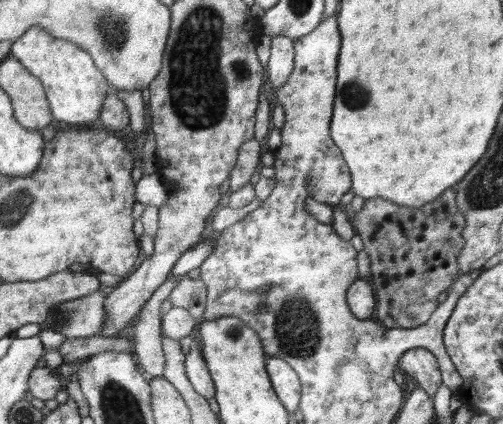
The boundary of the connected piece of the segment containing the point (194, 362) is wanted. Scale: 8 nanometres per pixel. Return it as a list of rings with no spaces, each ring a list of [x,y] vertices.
[[[195,335],[193,340],[189,353],[185,355],[186,375],[196,393],[206,399],[212,399],[215,397],[215,385],[202,355],[202,344]]]

